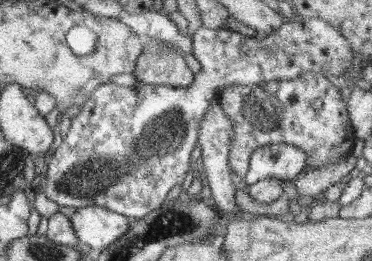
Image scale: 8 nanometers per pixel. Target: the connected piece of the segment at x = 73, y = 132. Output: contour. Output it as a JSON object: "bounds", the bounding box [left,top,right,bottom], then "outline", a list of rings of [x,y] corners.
{"bounds":[41,17,354,219],"outline":[[[298,17],[282,26],[280,31],[268,36],[243,36],[229,29],[199,28],[191,38],[191,54],[201,64],[194,81],[185,88],[149,85],[137,80],[132,86],[122,86],[111,81],[99,85],[80,106],[81,111],[68,120],[59,147],[51,152],[47,181],[41,183],[41,192],[59,206],[100,206],[127,218],[143,219],[150,212],[161,208],[167,194],[187,178],[191,152],[198,141],[199,126],[211,99],[219,97],[226,86],[249,86],[270,80],[291,80],[314,70],[331,73],[341,80],[351,69],[354,54],[349,40],[337,28],[319,18]]]}

